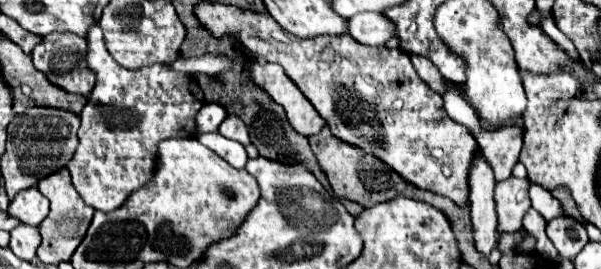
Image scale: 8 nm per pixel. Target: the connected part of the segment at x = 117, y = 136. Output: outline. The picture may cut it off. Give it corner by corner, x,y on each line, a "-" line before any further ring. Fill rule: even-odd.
93,25
87,39
85,61
95,73
97,83
81,111
79,145
69,159
77,193
103,213
123,205
131,191
143,187
153,177
157,143
167,137
195,137
195,115
203,107
203,93
193,77
169,65
145,69
125,69
107,51
99,25

